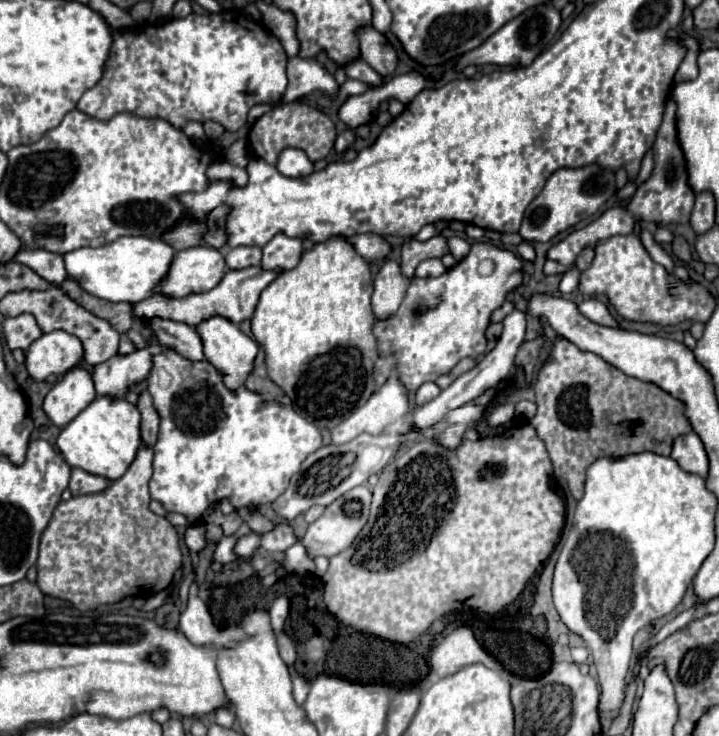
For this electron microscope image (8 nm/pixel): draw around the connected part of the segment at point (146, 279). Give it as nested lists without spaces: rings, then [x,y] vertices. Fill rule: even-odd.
[[[121,236],[111,244],[99,248],[77,248],[63,256],[69,278],[77,280],[89,294],[109,300],[109,302],[141,302],[153,296],[157,280],[169,272],[169,260],[173,260],[175,250],[161,242],[149,240],[145,236]]]

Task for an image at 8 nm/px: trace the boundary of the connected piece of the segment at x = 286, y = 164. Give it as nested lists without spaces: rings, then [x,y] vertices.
[[[289,148],[289,150],[281,152],[277,170],[287,178],[301,178],[301,176],[309,176],[313,172],[313,162],[307,158],[307,154],[303,150]]]

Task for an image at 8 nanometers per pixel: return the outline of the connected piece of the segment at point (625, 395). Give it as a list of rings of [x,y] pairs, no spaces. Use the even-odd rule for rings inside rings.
[[[565,338],[553,344],[551,356],[553,360],[541,368],[535,384],[537,414],[531,426],[547,446],[555,476],[567,482],[577,500],[583,496],[585,470],[597,458],[641,450],[669,456],[673,440],[689,430],[681,404],[659,386],[625,376],[601,356],[585,352]]]

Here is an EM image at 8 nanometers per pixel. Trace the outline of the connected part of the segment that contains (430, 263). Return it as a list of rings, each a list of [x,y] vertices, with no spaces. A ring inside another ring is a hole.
[[[431,258],[431,260],[423,260],[417,270],[415,270],[415,276],[417,278],[437,278],[445,272],[447,268],[443,266],[443,262],[439,258]]]

